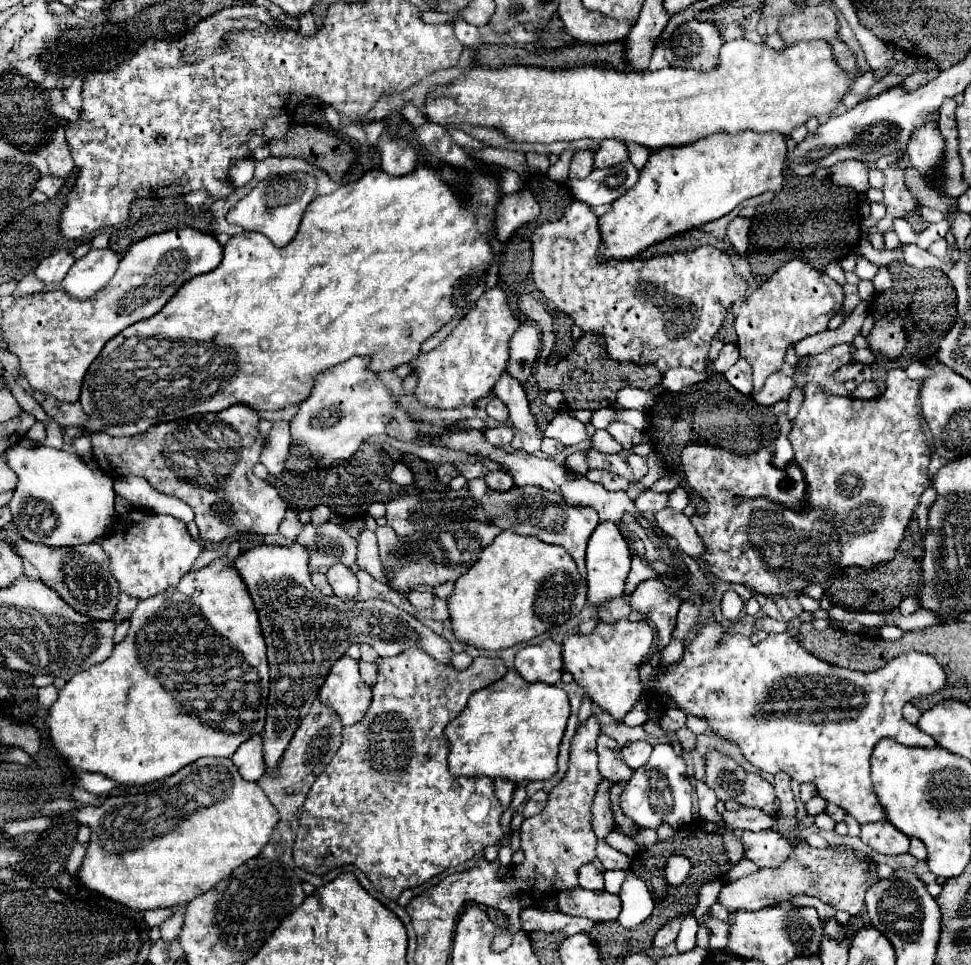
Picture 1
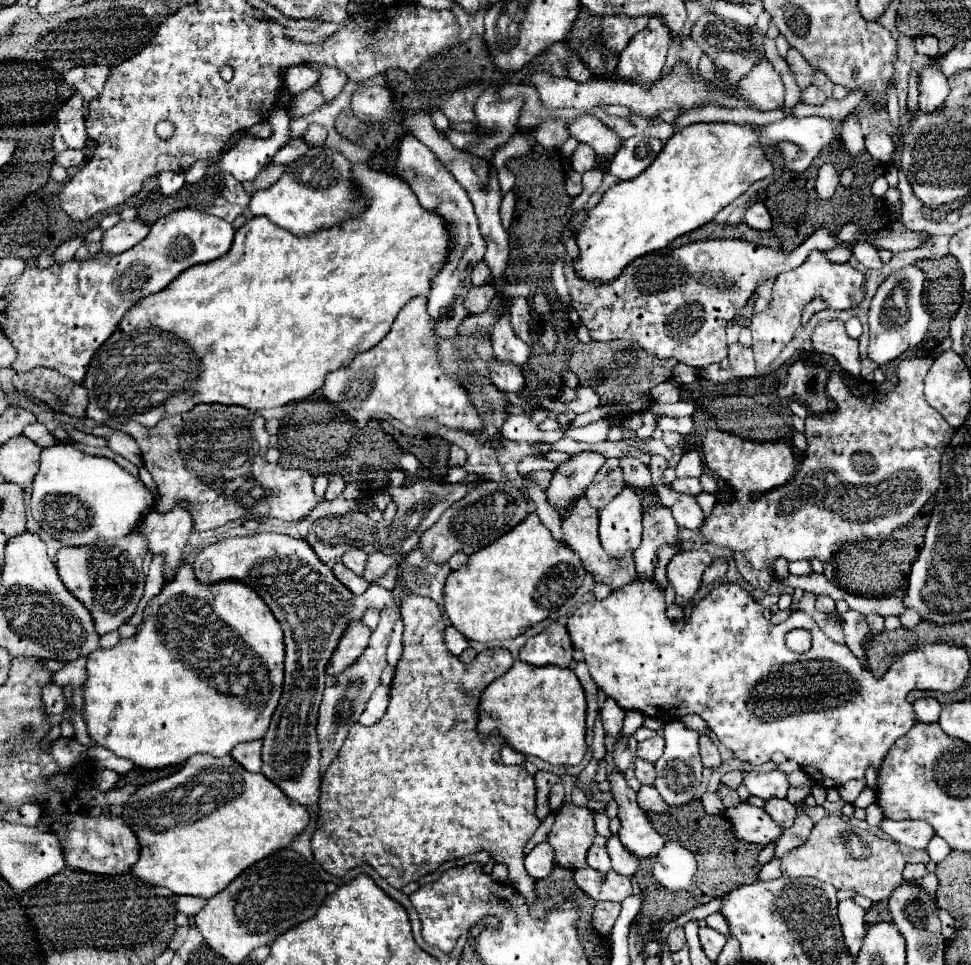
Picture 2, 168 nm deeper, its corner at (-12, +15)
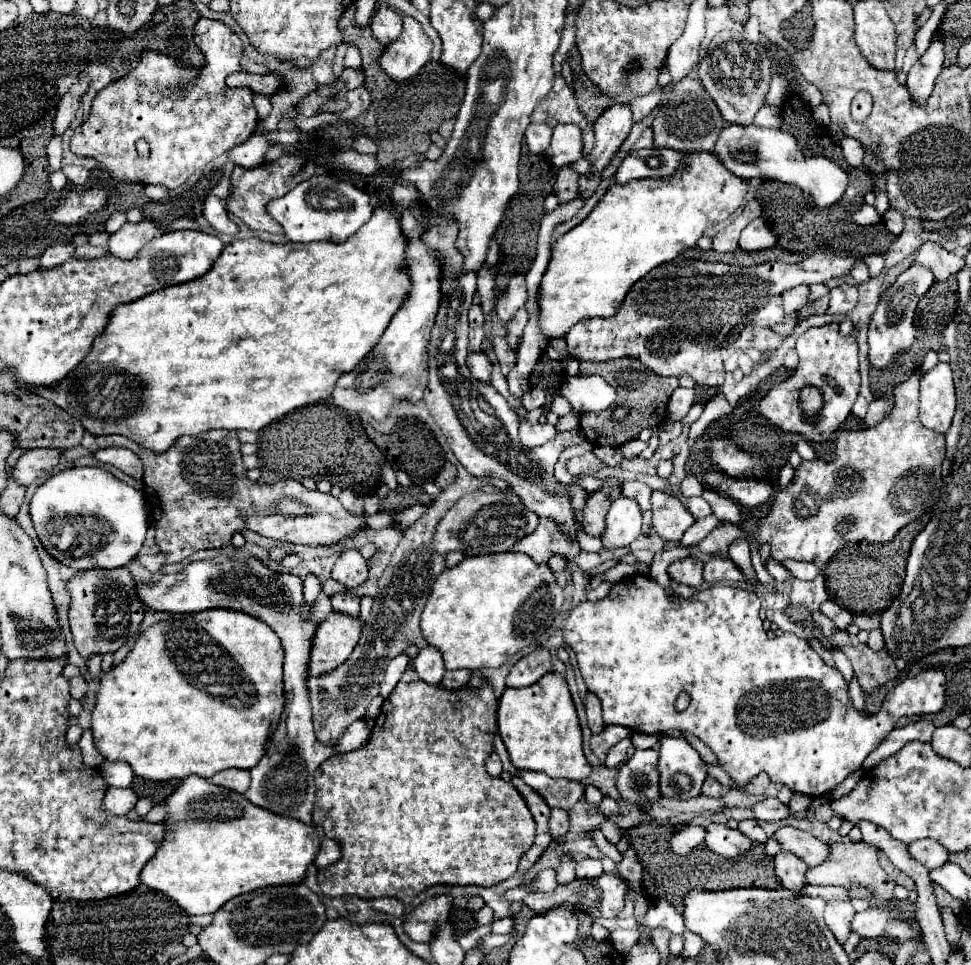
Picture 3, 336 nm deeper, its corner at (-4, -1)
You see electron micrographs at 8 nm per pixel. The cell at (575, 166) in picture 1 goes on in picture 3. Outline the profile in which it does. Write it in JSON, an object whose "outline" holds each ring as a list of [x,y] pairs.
{"outline":[[[562,166],[554,184],[554,190],[560,198],[560,202],[568,202],[578,196],[578,172],[570,166]]]}

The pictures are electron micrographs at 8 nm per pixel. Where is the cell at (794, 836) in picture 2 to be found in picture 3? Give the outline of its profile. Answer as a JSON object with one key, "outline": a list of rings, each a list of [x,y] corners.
{"outline":[[[778,852],[774,856],[774,872],[780,878],[782,886],[792,892],[802,890],[806,870],[808,870],[806,862],[798,860],[798,856],[794,856],[792,852]]]}

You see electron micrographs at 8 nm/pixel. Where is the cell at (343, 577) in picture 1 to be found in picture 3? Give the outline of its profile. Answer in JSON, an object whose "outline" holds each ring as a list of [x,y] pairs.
{"outline":[[[358,550],[342,552],[332,568],[332,578],[346,584],[348,588],[358,588],[368,580],[368,562]]]}

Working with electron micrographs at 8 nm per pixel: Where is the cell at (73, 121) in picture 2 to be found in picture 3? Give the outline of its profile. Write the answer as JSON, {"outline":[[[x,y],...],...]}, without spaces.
{"outline":[[[80,74],[78,80],[76,80],[76,84],[70,88],[70,92],[62,96],[62,100],[60,100],[60,104],[58,104],[56,118],[54,118],[54,132],[56,132],[58,136],[62,136],[62,134],[70,128],[70,124],[74,122],[80,96],[82,96],[82,92],[84,92],[86,88],[88,88],[88,78],[86,78],[86,74]]]}

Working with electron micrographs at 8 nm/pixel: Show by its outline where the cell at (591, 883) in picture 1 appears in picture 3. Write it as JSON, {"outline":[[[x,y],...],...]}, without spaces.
{"outline":[[[586,858],[580,860],[576,864],[576,878],[594,878],[602,874],[602,862],[594,860],[594,858]]]}

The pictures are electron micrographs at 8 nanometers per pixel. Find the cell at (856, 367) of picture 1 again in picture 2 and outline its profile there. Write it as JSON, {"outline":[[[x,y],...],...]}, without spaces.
{"outline":[[[906,266],[890,274],[876,290],[868,312],[868,324],[870,324],[868,356],[878,366],[896,360],[902,352],[914,348],[924,338],[930,316],[922,306],[922,298],[920,298],[922,290],[924,290],[924,272],[916,266]]]}

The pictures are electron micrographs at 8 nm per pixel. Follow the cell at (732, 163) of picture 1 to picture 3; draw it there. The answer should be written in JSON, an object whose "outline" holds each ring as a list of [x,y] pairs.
{"outline":[[[684,152],[684,156],[686,156],[686,168],[678,168],[678,172],[674,176],[670,176],[670,178],[662,178],[662,180],[630,180],[626,184],[612,184],[608,188],[608,192],[604,194],[604,198],[596,204],[596,208],[578,226],[574,226],[570,232],[566,232],[562,238],[558,238],[554,242],[554,246],[552,246],[552,258],[550,258],[550,264],[548,264],[548,270],[546,270],[544,278],[540,282],[540,294],[538,294],[540,310],[542,310],[542,314],[540,314],[540,328],[542,328],[542,332],[548,338],[562,338],[582,318],[590,318],[590,316],[602,316],[602,318],[606,316],[608,318],[608,316],[614,316],[616,310],[620,308],[626,292],[630,290],[630,286],[636,280],[640,280],[642,276],[646,276],[658,264],[674,260],[682,250],[696,246],[696,242],[704,234],[704,230],[708,230],[714,224],[726,220],[742,204],[742,200],[744,200],[744,196],[746,196],[746,192],[750,188],[748,180],[742,180],[742,178],[734,176],[730,170],[726,170],[726,166],[722,164],[722,160],[718,160],[718,156],[714,156],[712,152]]]}

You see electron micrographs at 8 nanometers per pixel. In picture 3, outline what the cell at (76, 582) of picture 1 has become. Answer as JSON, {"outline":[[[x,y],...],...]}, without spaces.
{"outline":[[[126,566],[114,570],[92,568],[78,572],[68,580],[66,592],[70,596],[68,620],[74,634],[74,646],[84,658],[94,652],[116,652],[126,644],[126,638],[138,636],[138,626],[144,618],[144,604],[138,602],[136,584]]]}

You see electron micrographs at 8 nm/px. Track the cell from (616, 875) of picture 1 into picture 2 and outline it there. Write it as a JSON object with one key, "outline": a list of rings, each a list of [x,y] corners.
{"outline":[[[610,836],[606,842],[606,850],[612,858],[612,868],[622,874],[622,876],[634,876],[638,870],[638,860],[634,860],[634,856],[630,856],[630,852],[626,852],[626,848],[622,848],[618,836]]]}

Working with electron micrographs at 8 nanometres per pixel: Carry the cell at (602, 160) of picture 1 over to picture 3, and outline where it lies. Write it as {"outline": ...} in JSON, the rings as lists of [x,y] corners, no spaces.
{"outline":[[[558,124],[552,134],[546,156],[554,166],[568,166],[584,158],[582,154],[582,132],[576,124]]]}

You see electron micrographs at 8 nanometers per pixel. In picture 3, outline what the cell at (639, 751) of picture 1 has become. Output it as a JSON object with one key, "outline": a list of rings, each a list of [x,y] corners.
{"outline":[[[652,748],[636,750],[630,760],[622,764],[616,786],[620,796],[634,804],[654,800],[658,796],[658,752]]]}

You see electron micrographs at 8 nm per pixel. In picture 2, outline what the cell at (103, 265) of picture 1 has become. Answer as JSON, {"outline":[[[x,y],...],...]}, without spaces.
{"outline":[[[140,218],[134,220],[122,220],[114,228],[104,232],[102,238],[102,250],[108,254],[120,254],[130,248],[134,248],[138,242],[142,242],[150,232],[150,226],[142,222]]]}

